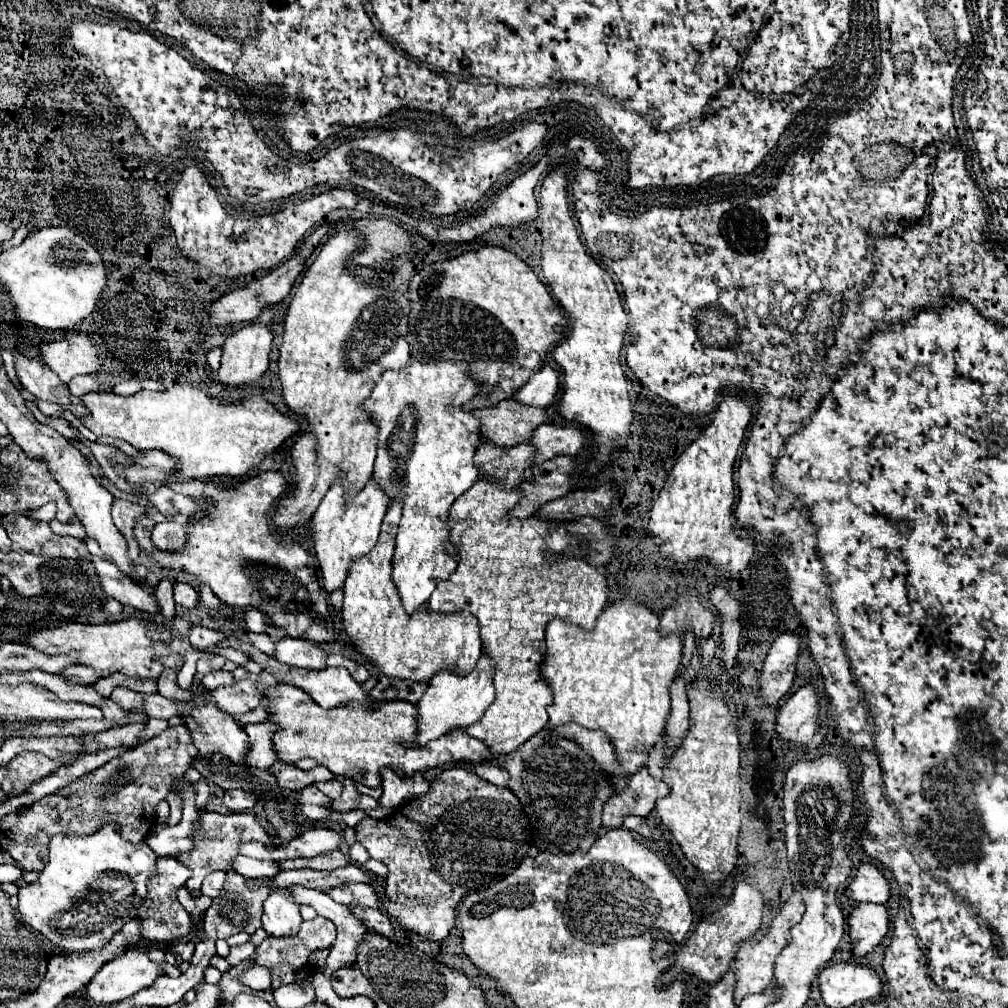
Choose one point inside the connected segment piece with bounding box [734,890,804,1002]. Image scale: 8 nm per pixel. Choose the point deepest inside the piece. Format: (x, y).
(755, 960)

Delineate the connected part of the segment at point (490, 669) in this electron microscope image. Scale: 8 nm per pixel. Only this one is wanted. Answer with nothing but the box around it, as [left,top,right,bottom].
[412,652,494,746]

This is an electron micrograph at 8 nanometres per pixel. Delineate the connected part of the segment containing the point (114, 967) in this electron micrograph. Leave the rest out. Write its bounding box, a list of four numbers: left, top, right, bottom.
[84,946,164,1006]

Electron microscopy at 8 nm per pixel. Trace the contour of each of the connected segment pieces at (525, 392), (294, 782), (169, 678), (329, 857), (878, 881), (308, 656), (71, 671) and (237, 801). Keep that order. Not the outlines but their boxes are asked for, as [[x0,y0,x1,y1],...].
[[514,362,560,408],[270,760,336,790],[158,668,192,700],[280,850,352,871],[846,862,890,904],[274,636,328,670],[62,666,102,682],[224,790,254,812]]

